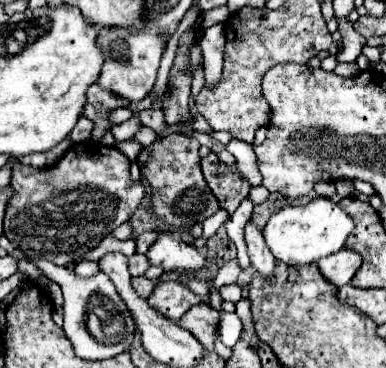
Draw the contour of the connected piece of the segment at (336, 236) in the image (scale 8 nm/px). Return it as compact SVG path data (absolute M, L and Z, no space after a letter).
M319 196L309 204L285 206L279 212L275 212L269 218L263 234L269 250L277 260L283 260L289 266L297 266L297 264L319 262L331 252L337 252L339 248L343 248L353 228L355 224L351 222L351 216L347 216L347 212L343 212L337 202Z

